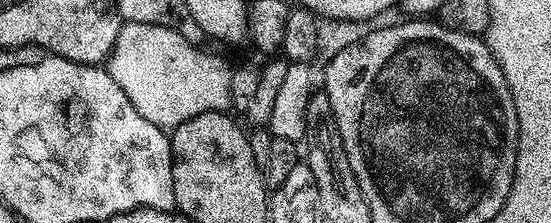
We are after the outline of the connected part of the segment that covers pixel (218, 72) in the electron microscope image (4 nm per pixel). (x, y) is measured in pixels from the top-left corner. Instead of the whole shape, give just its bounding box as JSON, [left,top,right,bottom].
[109,21,232,132]

